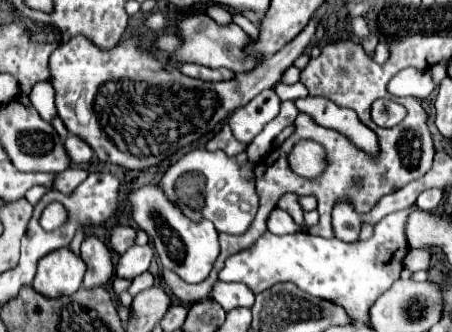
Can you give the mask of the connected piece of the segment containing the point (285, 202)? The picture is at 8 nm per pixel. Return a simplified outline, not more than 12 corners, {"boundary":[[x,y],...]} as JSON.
{"boundary":[[285,193],[279,207],[305,226],[304,211],[295,193]]}

